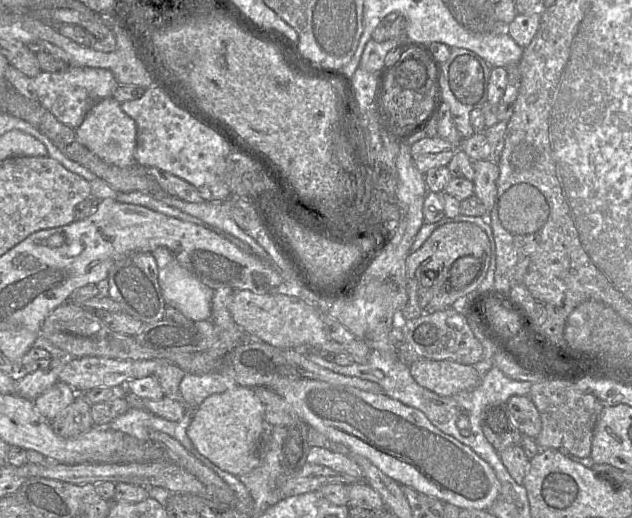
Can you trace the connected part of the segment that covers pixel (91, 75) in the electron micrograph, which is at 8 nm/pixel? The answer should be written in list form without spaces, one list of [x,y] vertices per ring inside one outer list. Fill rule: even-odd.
[[[70,66],[63,72],[55,73],[41,71],[31,80],[38,95],[38,102],[58,121],[73,129],[77,129],[82,124],[87,113],[95,104],[112,97],[120,86],[110,70],[90,67]]]

